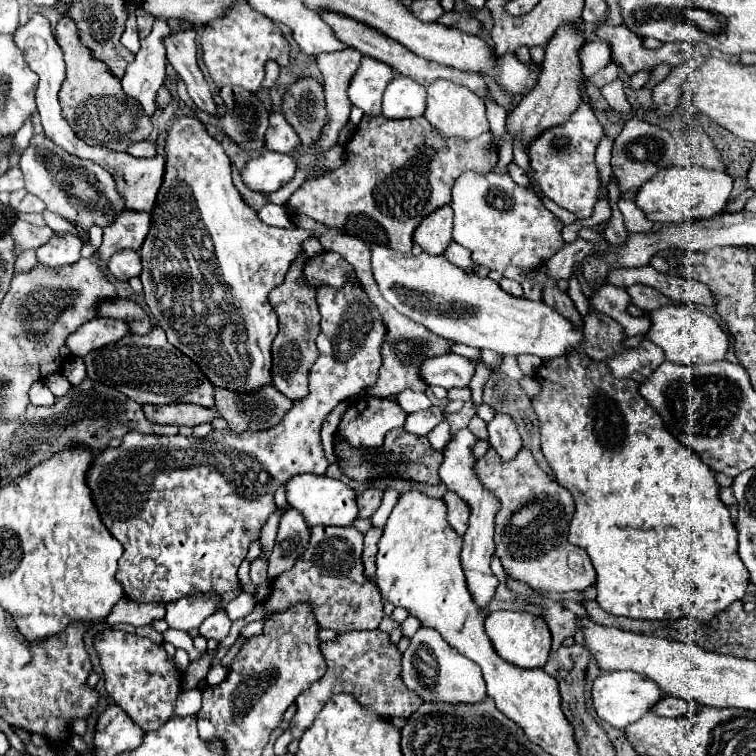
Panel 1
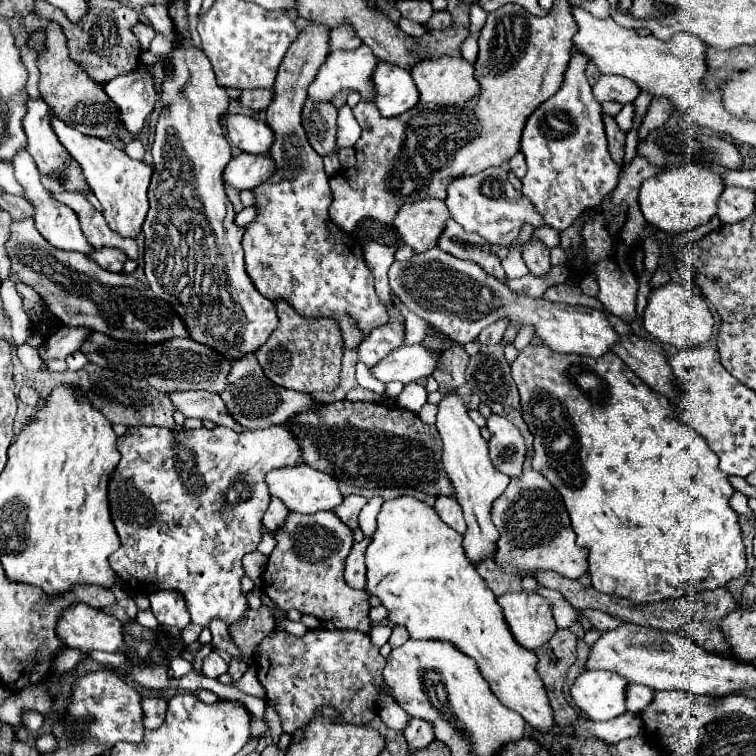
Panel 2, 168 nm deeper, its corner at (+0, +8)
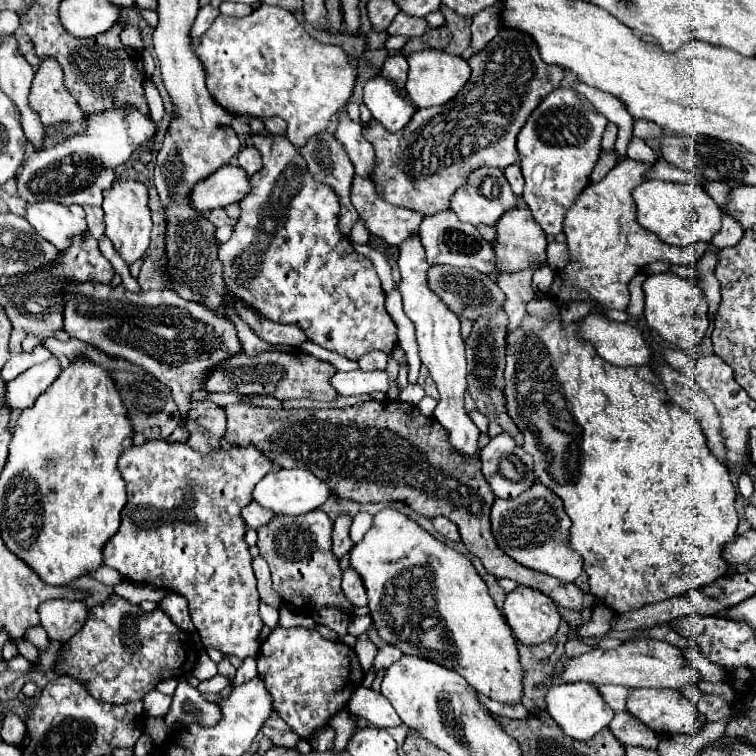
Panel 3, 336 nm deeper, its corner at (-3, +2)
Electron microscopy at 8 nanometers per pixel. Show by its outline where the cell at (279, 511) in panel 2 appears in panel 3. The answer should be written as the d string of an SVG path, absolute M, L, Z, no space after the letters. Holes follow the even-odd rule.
M250 502L250 506L246 506L246 508L242 510L242 518L244 518L246 526L252 528L252 530L258 530L258 528L266 526L270 520L274 520L274 516L276 516L276 514L274 514L272 510L260 506L258 502Z

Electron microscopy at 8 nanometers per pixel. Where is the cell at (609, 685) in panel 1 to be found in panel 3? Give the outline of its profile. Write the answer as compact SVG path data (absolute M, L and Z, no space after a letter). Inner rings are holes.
M576 682L576 684L558 684L550 688L546 696L548 714L554 718L554 722L564 730L564 734L578 738L578 740L590 740L600 730L608 728L608 724L614 718L614 710L602 700L602 694L594 684Z

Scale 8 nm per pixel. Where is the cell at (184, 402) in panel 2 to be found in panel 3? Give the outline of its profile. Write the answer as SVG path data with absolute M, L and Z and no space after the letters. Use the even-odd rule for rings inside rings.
M368 400L350 408L338 408L338 410L256 410L246 404L234 404L224 408L226 414L226 436L230 444L254 444L266 456L282 468L304 468L310 470L314 476L322 478L334 494L340 498L356 500L356 502L388 502L388 500L398 500L406 502L416 510L418 514L434 518L436 514L442 514L450 518L462 536L464 546L482 560L484 568L496 576L496 578L510 578L516 580L520 586L536 588L542 594L550 596L556 606L560 608L572 608L582 612L584 608L596 608L604 604L592 594L582 594L582 590L576 584L562 582L554 576L524 568L522 564L514 562L510 556L506 556L492 532L490 532L490 508L494 502L494 494L484 480L480 472L480 462L478 460L466 460L460 454L454 454L446 442L446 432L434 418L424 418L420 410L412 404L406 402L376 402Z

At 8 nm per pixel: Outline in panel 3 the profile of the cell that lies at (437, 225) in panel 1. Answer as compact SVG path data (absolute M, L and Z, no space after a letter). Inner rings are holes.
M354 176L352 188L350 188L350 200L358 210L360 218L364 220L366 228L372 234L384 238L392 246L398 246L404 240L418 234L420 222L424 220L424 214L416 210L396 208L380 200L374 192L372 182L360 176Z

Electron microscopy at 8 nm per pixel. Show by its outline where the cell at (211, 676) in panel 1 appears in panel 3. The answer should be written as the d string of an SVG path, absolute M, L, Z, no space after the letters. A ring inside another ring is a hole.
M200 652L198 656L198 662L192 670L192 676L198 678L198 680L208 680L208 678L214 678L218 674L218 664L214 660L210 660L210 656L206 652Z

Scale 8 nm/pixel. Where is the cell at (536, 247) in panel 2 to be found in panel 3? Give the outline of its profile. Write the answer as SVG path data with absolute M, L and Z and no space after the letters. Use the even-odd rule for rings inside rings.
M516 208L498 222L498 270L518 272L526 268L540 268L546 264L546 234L534 226L530 210Z

